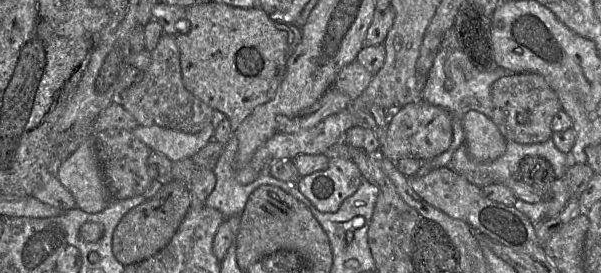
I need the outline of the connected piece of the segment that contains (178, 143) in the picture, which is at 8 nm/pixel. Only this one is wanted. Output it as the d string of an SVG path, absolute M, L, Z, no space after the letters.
M210 123L200 132L189 134L157 125L139 125L131 132L152 151L161 153L172 162L176 162L192 158L197 154L213 140L215 129Z

